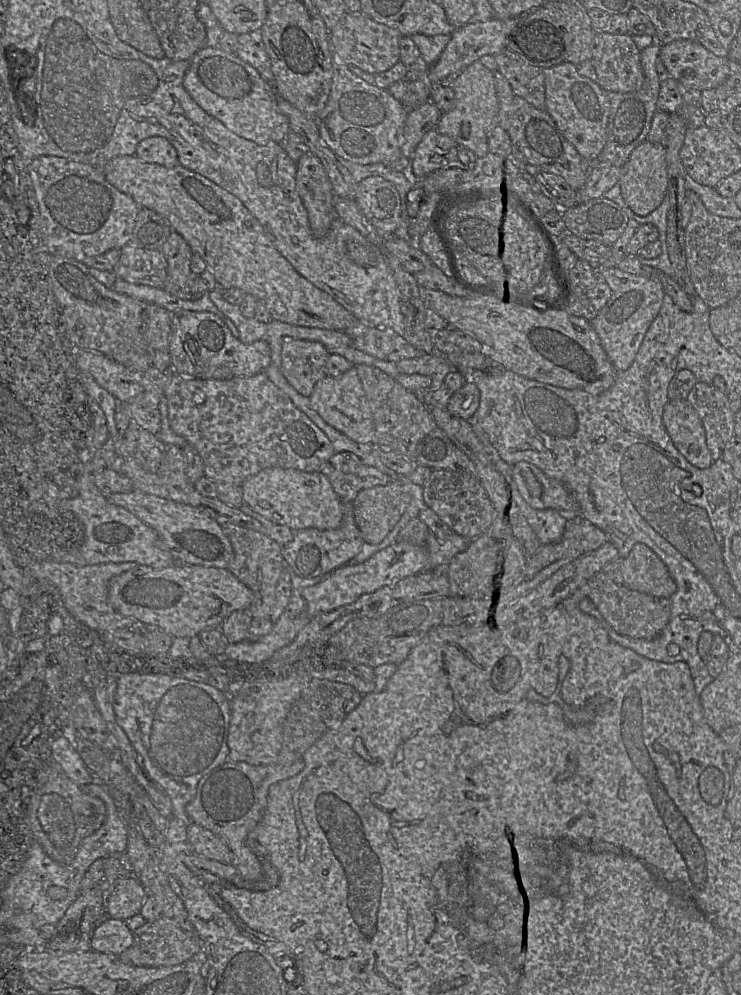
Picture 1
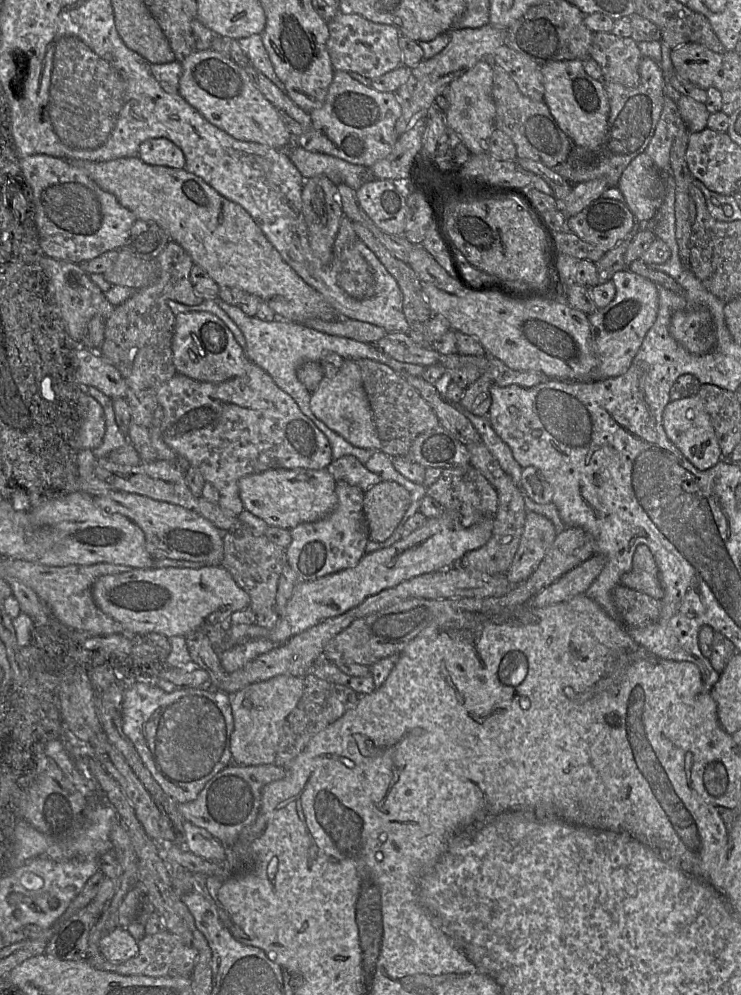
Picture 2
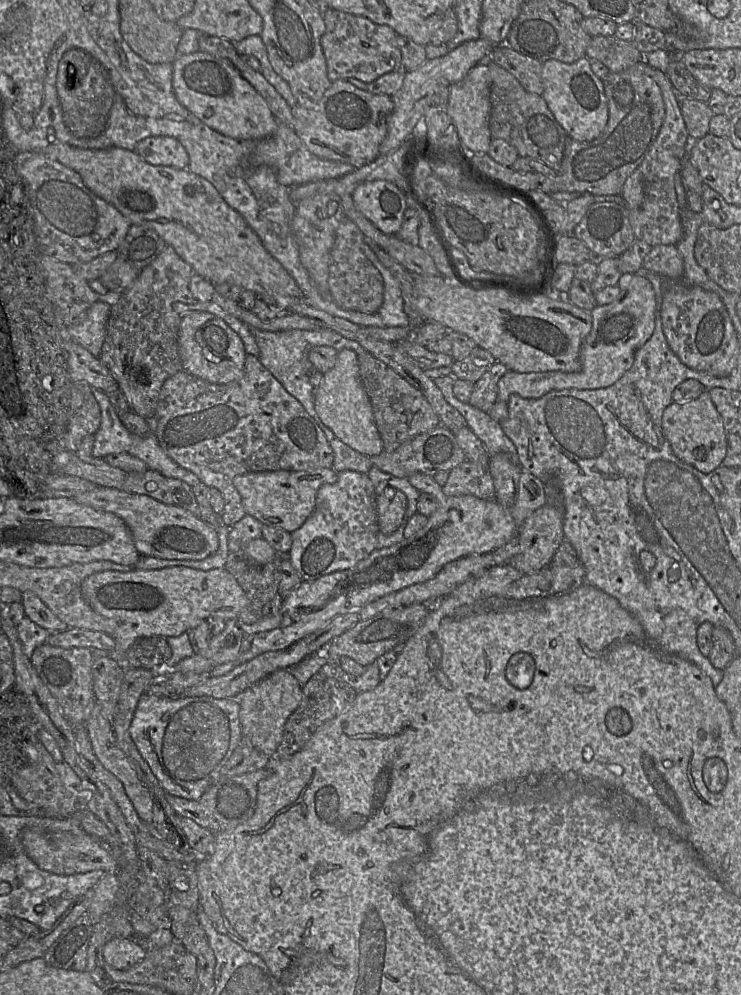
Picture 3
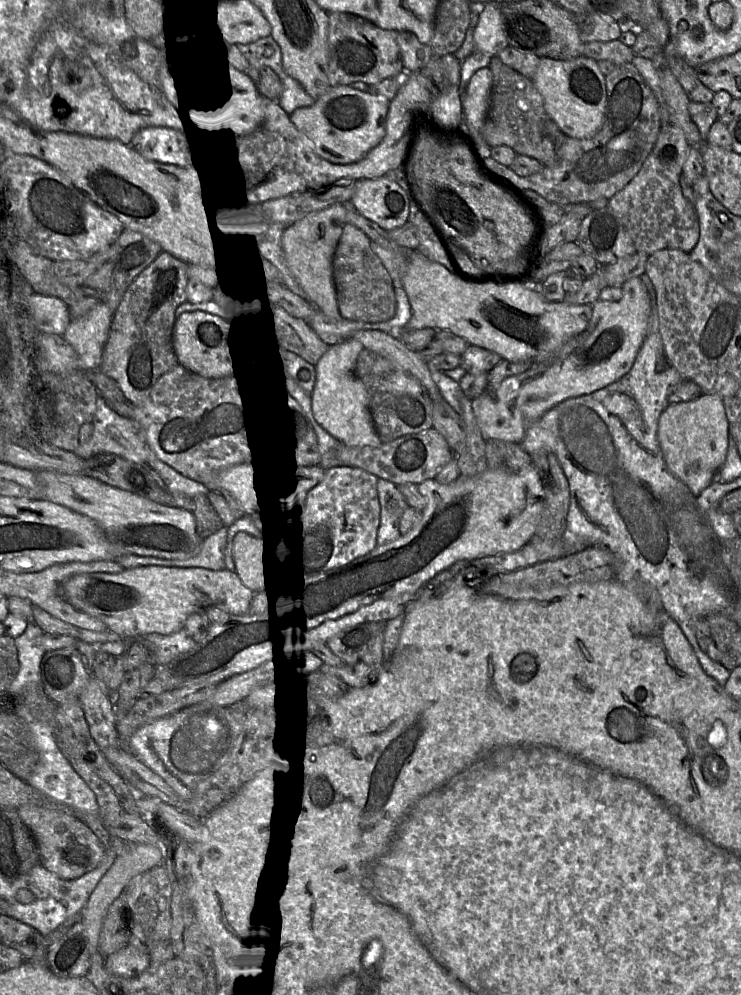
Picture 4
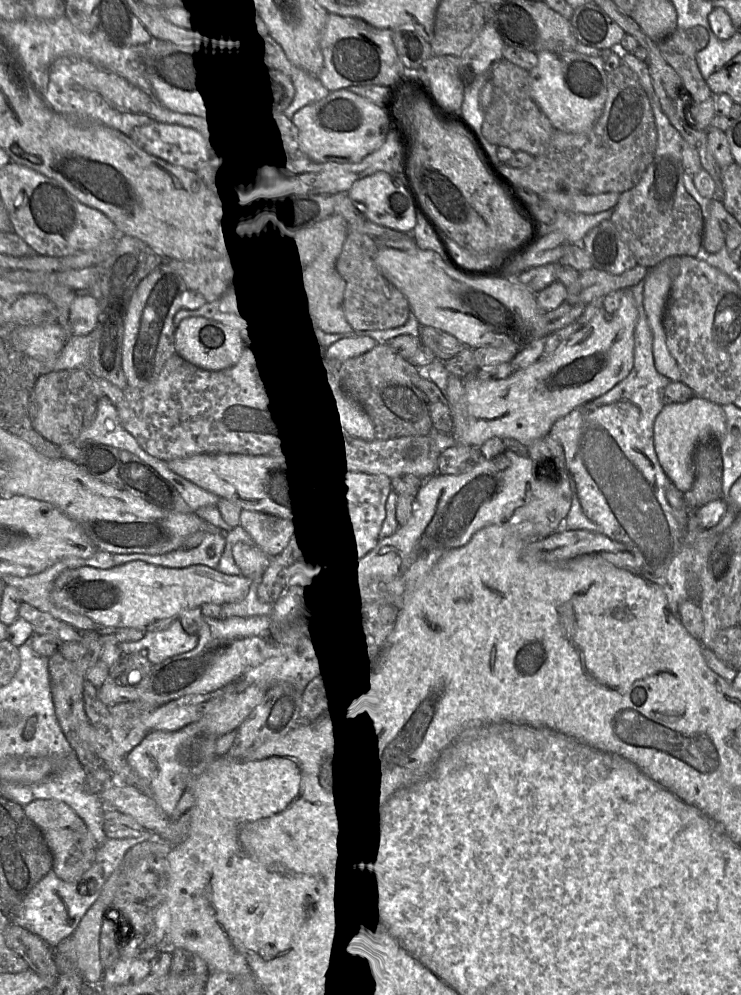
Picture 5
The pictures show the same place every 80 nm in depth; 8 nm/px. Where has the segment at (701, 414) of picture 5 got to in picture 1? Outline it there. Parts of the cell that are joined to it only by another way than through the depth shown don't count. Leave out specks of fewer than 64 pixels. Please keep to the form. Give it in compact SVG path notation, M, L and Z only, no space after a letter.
M686 400L669 401L663 413L665 428L677 450L693 466L709 468L714 460L707 447L706 433L696 411Z

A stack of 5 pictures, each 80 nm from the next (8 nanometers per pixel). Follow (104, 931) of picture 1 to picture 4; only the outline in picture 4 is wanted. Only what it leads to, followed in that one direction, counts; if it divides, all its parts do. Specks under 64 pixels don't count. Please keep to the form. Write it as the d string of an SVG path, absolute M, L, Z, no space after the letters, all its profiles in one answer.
M127 945L105 958L105 967L110 973L123 978L134 978L150 966L150 956Z

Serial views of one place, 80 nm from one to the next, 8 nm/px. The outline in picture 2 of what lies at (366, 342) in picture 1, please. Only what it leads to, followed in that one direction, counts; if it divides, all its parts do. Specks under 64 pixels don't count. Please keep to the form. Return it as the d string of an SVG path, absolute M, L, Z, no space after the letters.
M389 332L375 346L399 362L430 366L437 364L441 354L414 342L409 334Z

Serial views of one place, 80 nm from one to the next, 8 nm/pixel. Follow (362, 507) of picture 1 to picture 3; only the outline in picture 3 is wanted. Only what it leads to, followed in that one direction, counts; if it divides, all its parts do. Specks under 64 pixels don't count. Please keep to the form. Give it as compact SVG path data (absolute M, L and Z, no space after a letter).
M386 486L382 493L376 496L376 512L379 532L390 535L397 530L402 523L407 508L405 494Z

